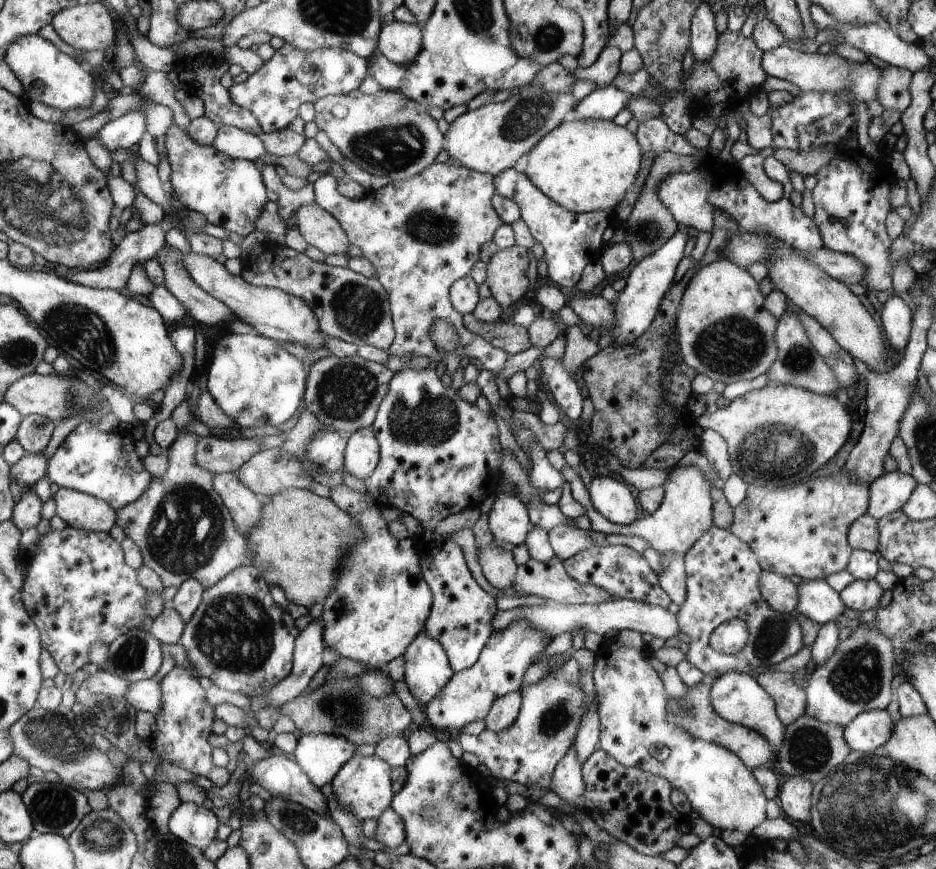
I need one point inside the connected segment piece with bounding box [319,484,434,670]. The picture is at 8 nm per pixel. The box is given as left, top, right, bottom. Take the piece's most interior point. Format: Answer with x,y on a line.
382,602

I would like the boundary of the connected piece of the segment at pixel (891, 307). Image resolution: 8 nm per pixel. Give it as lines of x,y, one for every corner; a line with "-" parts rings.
898,293
888,296
882,306
880,320
890,348
894,348
896,354
902,354
909,344
910,332
913,330
912,312

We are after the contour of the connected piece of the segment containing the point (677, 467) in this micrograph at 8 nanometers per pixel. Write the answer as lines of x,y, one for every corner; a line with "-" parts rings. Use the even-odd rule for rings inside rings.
679,461
672,468
666,470
666,475
662,485
665,495
658,510
652,514
646,514
642,517
642,520
634,520
628,526
626,524
613,524
594,509
587,490
587,478
581,478
572,469
572,480
566,479
570,481
572,497
587,510
592,531
615,535
640,536
640,538
644,538
647,546
656,550
658,556
666,556
666,554
685,556
686,552
689,552
690,548
701,539
701,536
713,526
712,498
710,496
712,484
704,478
704,474
696,464
682,466

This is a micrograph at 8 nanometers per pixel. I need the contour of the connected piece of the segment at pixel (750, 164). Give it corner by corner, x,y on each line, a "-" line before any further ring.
760,151
757,155
744,156
744,158
737,162
737,166
740,168
740,172
744,174
744,178
767,201
774,201
776,198
782,197
782,191
778,190
777,185
766,176
763,167
764,160
766,160
766,154

